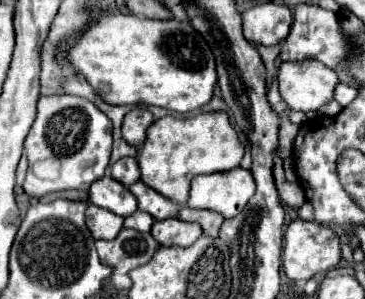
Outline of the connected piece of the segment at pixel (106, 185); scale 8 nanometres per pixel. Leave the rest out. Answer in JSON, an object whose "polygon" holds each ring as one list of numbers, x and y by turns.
{"polygon":[[103,176,91,184,89,202,99,208,111,210,113,214,123,218,127,218,137,210,137,200,129,192,129,188,111,176]]}

